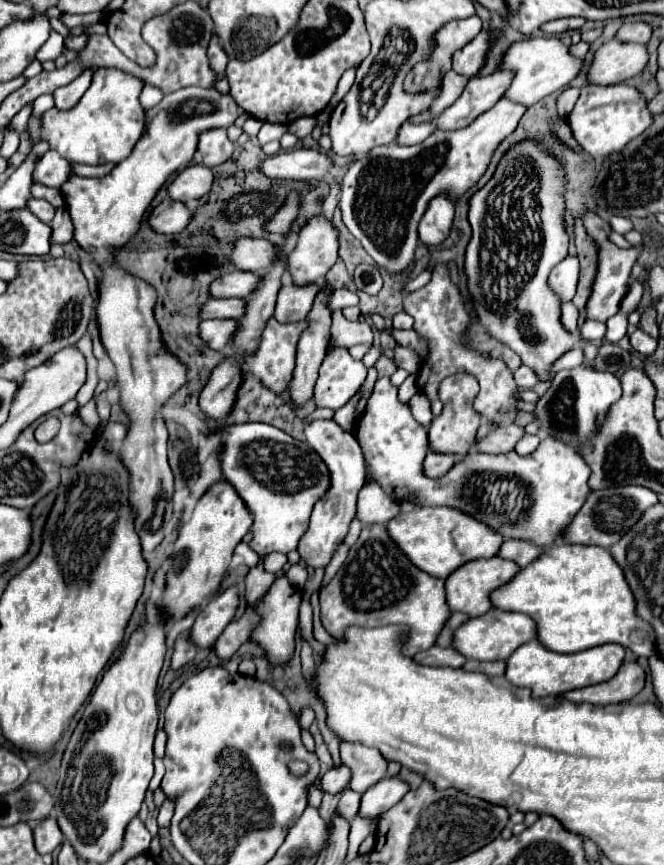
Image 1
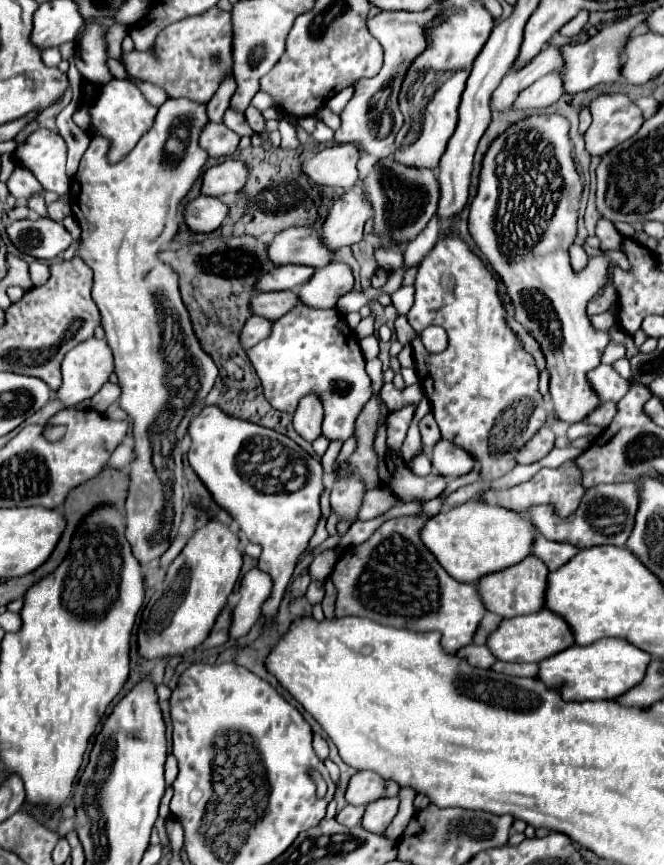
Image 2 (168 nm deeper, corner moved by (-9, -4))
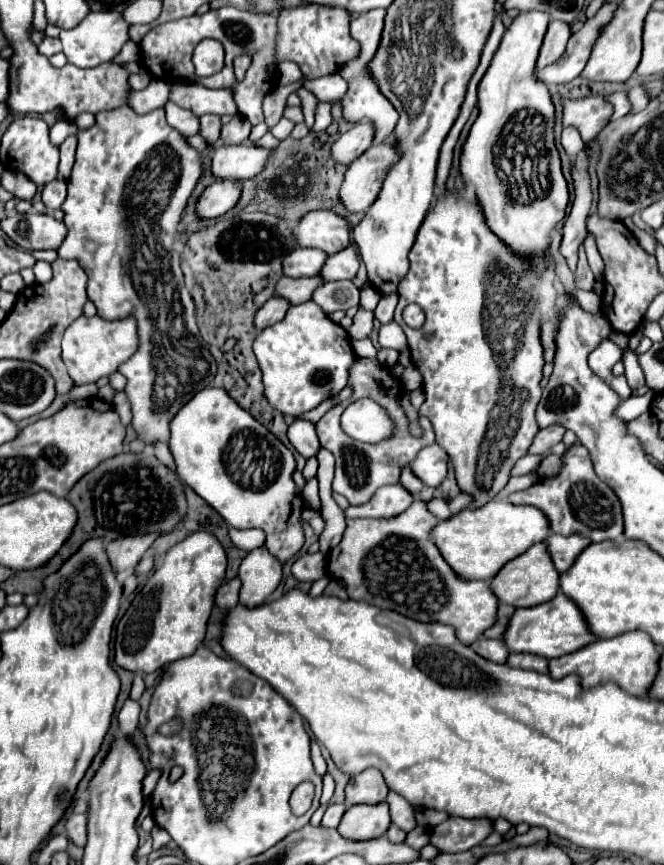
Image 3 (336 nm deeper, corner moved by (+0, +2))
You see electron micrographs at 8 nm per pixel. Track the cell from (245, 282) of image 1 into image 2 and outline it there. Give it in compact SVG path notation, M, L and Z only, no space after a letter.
M287 264L287 266L277 266L271 272L263 274L263 278L257 278L255 290L259 292L297 292L307 278L311 278L313 268L309 266L299 266L299 264Z

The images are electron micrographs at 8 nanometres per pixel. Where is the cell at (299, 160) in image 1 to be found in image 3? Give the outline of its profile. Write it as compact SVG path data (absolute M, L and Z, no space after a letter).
M362 120L352 130L342 134L342 138L338 142L334 142L332 156L340 164L350 164L366 148L370 148L372 142L374 142L374 128L370 128L370 124L366 124L366 120Z

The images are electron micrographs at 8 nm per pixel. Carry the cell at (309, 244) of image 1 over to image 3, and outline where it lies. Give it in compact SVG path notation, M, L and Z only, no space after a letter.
M392 136L392 140L368 148L358 160L354 160L354 164L348 166L340 188L340 198L348 212L364 212L374 204L382 188L382 180L386 178L386 172L390 172L390 164L398 160L398 152L400 148L394 144Z

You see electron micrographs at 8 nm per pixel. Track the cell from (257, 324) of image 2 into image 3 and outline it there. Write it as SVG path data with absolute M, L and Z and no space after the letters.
M282 296L270 298L270 300L256 312L256 318L254 318L256 328L258 328L258 330L264 330L264 328L268 328L268 326L280 322L280 320L286 316L286 312L288 312L290 306L292 306L292 304L290 304L286 298L282 298Z

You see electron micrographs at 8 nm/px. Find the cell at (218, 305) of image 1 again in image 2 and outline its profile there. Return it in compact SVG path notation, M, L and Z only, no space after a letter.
M257 292L251 296L251 314L277 320L295 306L295 298L293 292Z

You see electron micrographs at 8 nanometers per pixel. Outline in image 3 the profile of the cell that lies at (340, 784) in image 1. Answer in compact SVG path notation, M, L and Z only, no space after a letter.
M368 768L350 778L346 786L348 804L380 804L386 800L388 786L384 784L382 774L376 768Z

